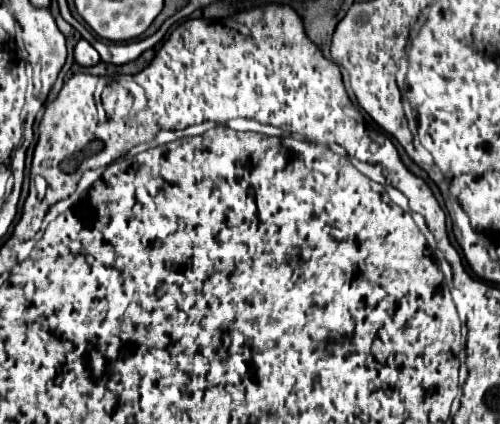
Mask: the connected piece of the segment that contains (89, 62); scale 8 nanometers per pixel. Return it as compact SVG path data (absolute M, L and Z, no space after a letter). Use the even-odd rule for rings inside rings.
M79 40L75 46L75 62L81 66L95 66L99 62L99 54L97 50L87 42L87 40Z

